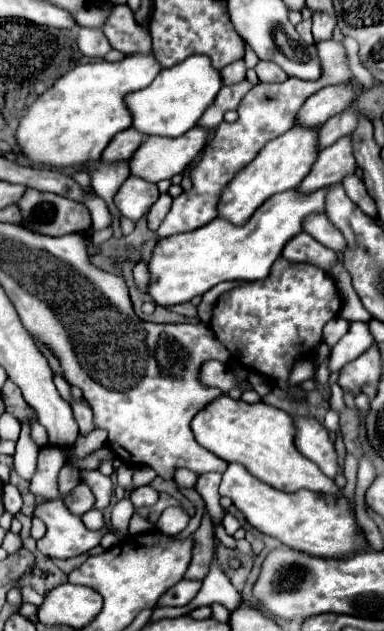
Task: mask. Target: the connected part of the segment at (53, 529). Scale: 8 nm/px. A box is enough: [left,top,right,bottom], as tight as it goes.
[33,500,115,558]

